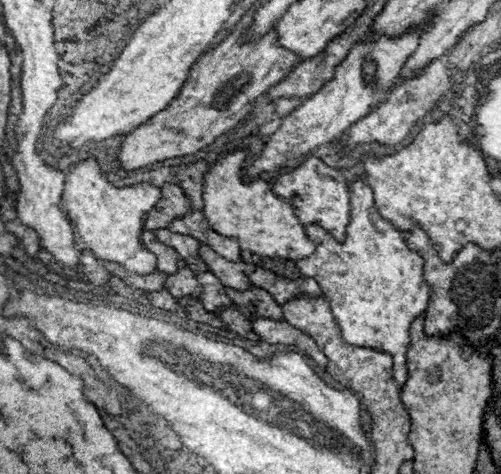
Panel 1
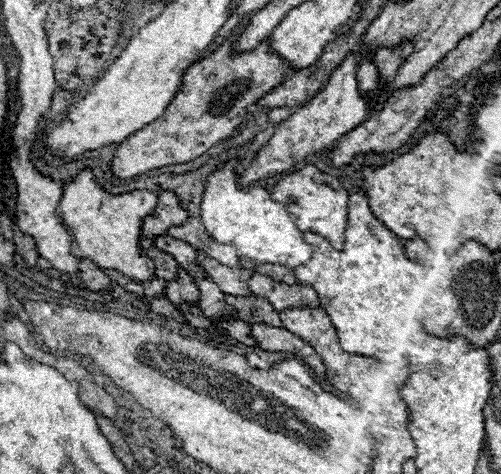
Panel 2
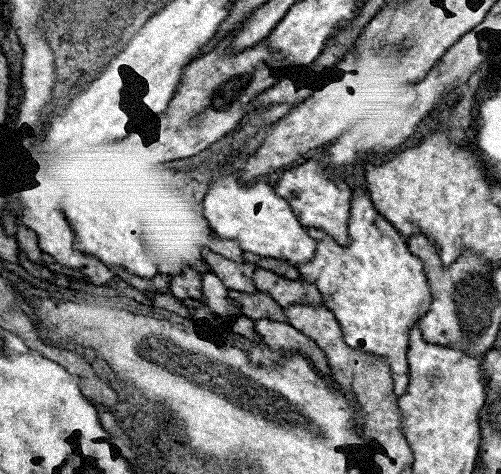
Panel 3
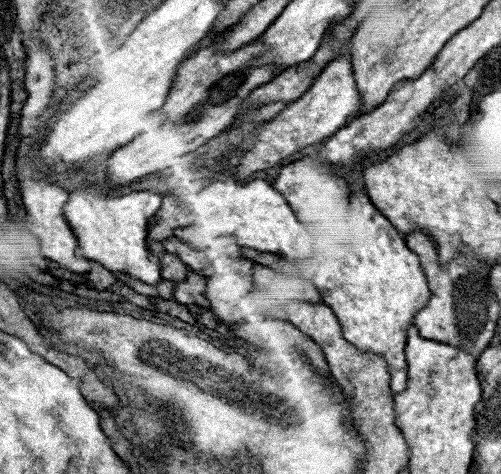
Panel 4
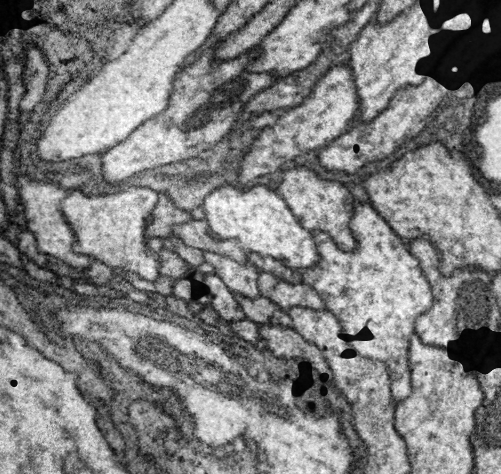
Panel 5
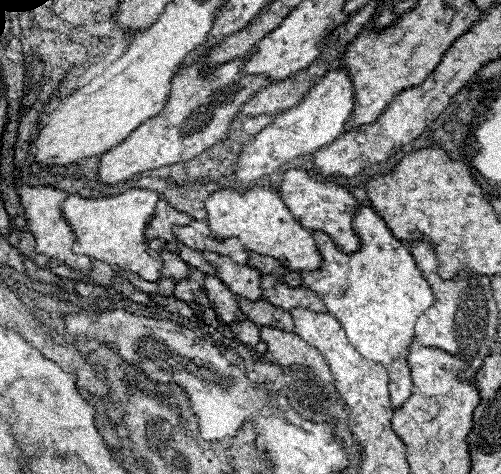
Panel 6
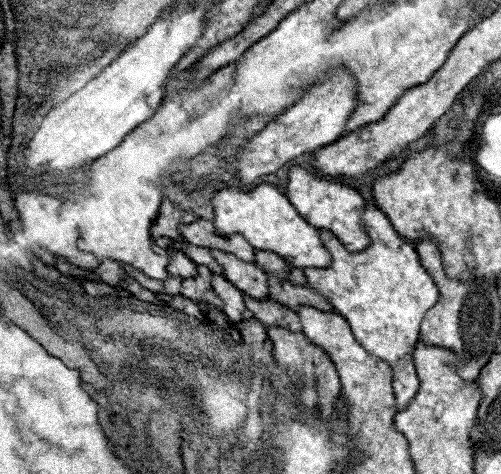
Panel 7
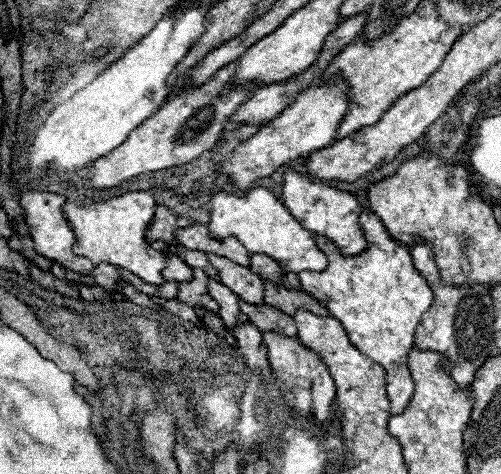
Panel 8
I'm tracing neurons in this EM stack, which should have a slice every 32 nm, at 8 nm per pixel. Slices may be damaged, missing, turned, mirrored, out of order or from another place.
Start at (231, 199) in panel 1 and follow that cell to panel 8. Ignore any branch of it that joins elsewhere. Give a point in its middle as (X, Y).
(263, 226)

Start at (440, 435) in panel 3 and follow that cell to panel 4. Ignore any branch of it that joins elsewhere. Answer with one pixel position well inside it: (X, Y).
(437, 414)

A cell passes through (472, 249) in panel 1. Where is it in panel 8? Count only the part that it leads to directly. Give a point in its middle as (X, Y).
(459, 325)

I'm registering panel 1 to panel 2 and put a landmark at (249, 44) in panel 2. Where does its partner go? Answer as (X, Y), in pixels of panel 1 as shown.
(252, 38)

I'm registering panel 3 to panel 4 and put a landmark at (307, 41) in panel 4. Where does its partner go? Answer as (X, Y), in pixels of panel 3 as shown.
(309, 46)

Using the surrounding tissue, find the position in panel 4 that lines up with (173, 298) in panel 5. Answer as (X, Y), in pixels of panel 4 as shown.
(175, 303)

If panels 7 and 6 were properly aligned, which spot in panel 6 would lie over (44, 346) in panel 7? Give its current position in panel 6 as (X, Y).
(39, 349)

